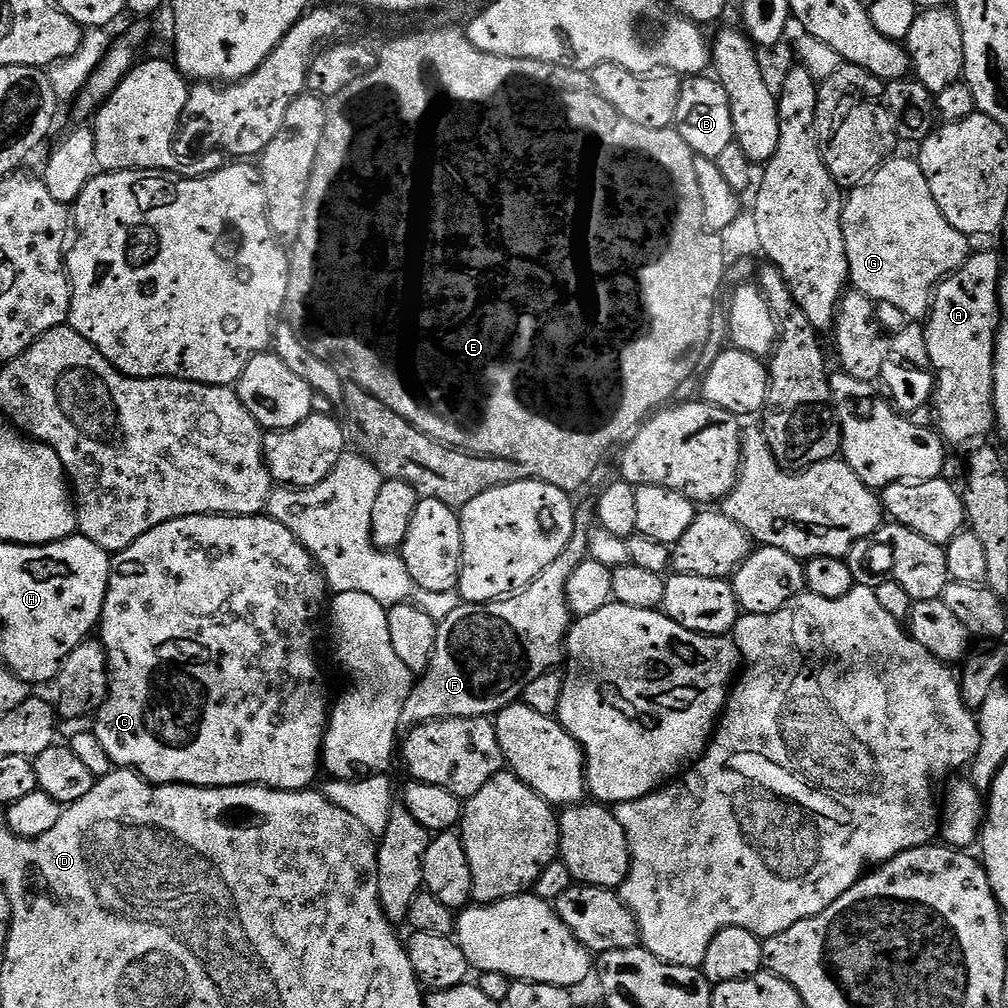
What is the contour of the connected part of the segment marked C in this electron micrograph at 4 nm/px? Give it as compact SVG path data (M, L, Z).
M267 514L259 516L187 516L186 518L174 518L170 522L162 522L162 526L154 526L138 542L134 542L126 550L115 553L112 560L112 576L108 579L108 589L106 598L102 606L102 614L98 625L98 636L102 641L108 654L108 697L104 705L94 717L94 731L98 742L102 742L102 747L106 749L106 754L110 754L113 765L117 769L131 768L133 772L140 773L150 784L192 784L196 788L242 788L245 786L259 786L261 788L274 788L277 792L302 792L313 787L316 775L322 772L322 757L324 755L324 733L328 731L328 718L330 715L330 700L328 704L328 688L324 685L324 676L320 673L320 668L316 665L316 627L320 624L320 615L325 615L326 605L330 600L330 589L328 579L320 571L320 566L316 559L307 552L282 526L282 522L272 519Z

